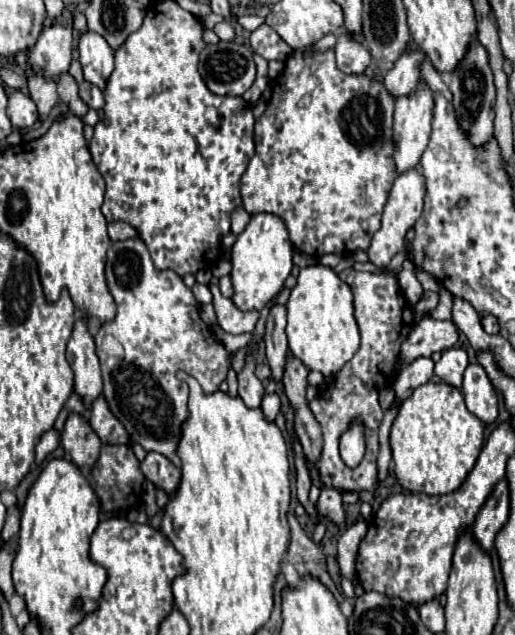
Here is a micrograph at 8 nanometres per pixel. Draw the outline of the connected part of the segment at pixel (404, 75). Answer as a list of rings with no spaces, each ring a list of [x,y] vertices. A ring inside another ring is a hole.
[[[417,49],[415,53],[403,53],[393,69],[389,69],[383,75],[383,85],[389,91],[389,95],[397,101],[397,97],[409,97],[413,89],[419,89],[419,65],[425,61],[425,53]]]

